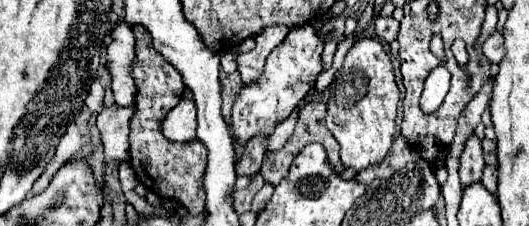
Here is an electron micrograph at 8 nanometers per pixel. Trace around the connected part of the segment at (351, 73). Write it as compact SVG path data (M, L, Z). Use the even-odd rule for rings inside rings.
M360 38L358 42L354 42L328 92L330 98L326 126L340 144L344 168L360 172L364 168L380 164L394 142L394 120L400 100L392 62L384 52L384 46L376 38Z

